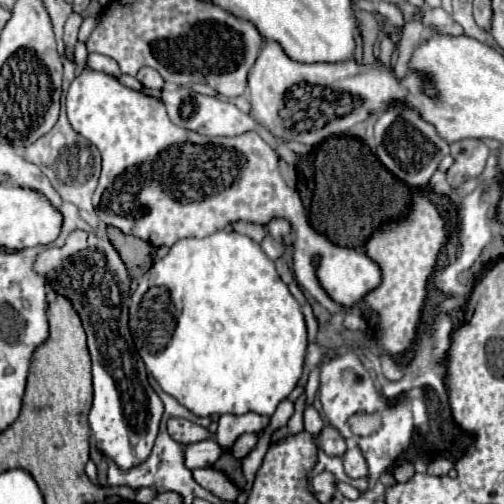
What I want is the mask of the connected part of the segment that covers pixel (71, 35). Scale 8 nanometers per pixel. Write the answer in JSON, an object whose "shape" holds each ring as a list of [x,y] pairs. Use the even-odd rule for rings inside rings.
{"shape":[[[72,14],[66,22],[66,28],[64,28],[64,58],[74,62],[74,46],[76,46],[76,34],[78,34],[78,28],[82,24],[82,16],[80,14]]]}

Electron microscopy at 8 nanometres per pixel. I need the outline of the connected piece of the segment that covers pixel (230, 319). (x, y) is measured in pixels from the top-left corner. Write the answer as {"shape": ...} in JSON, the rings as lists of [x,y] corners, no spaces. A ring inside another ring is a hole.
{"shape":[[[218,230],[206,238],[182,238],[178,240],[164,258],[156,260],[154,266],[142,276],[136,292],[132,294],[132,302],[130,302],[130,320],[128,320],[128,328],[130,334],[134,338],[136,350],[140,354],[140,358],[146,364],[146,370],[156,378],[156,382],[160,384],[160,388],[174,396],[182,406],[186,406],[188,410],[192,410],[196,416],[210,416],[210,414],[246,414],[246,412],[256,412],[256,414],[264,414],[264,416],[272,416],[276,406],[294,390],[298,378],[303,371],[304,358],[306,356],[306,324],[304,324],[304,316],[300,310],[300,304],[296,302],[296,298],[290,294],[288,286],[280,280],[274,262],[262,252],[260,244],[254,242],[248,236],[242,236],[238,232],[226,232],[226,230]]]}

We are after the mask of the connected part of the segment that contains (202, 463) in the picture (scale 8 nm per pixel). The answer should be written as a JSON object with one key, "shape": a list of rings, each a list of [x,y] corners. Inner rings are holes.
{"shape":[[[208,438],[208,440],[202,440],[202,442],[186,446],[186,450],[184,450],[184,464],[190,470],[208,468],[220,458],[220,454],[222,454],[222,448],[218,448],[216,440]]]}

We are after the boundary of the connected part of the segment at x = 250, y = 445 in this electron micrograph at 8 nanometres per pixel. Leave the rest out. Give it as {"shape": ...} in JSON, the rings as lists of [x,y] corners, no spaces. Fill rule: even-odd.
{"shape":[[[243,434],[232,447],[232,455],[239,460],[244,459],[254,449],[258,439],[256,434]]]}

